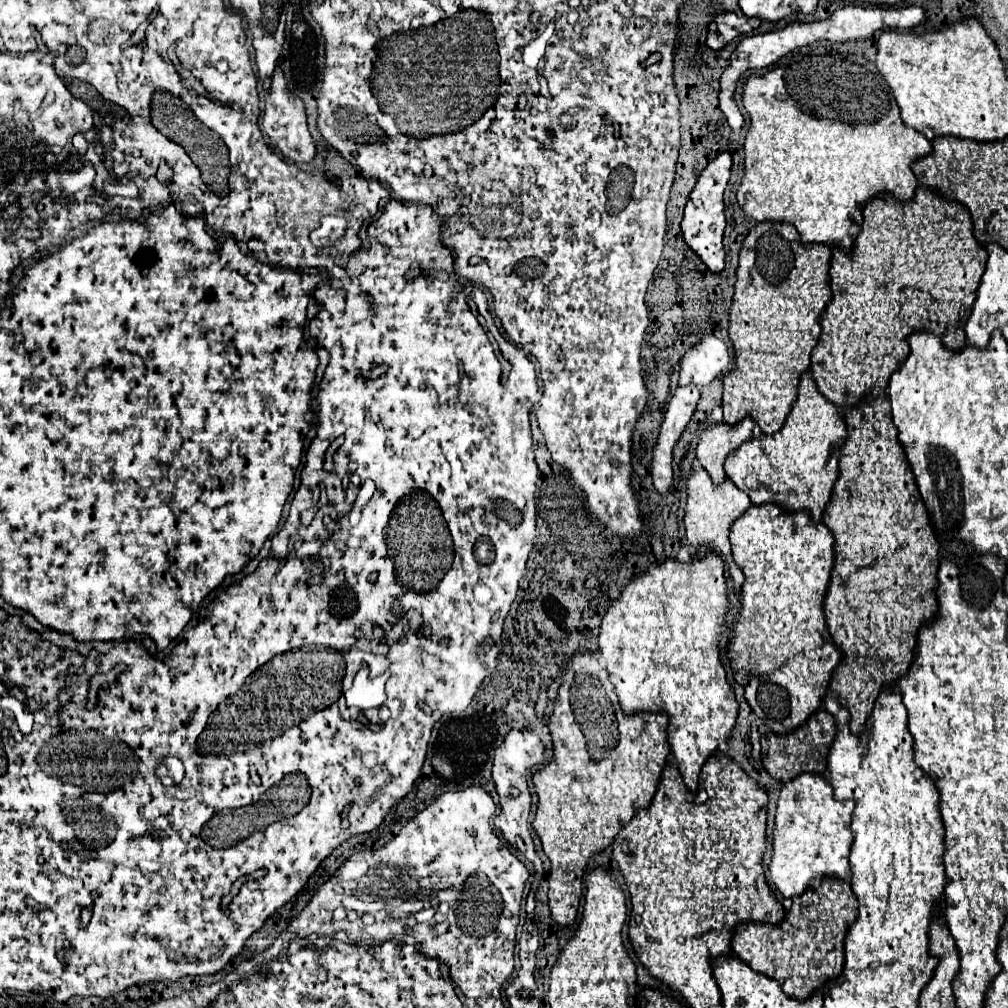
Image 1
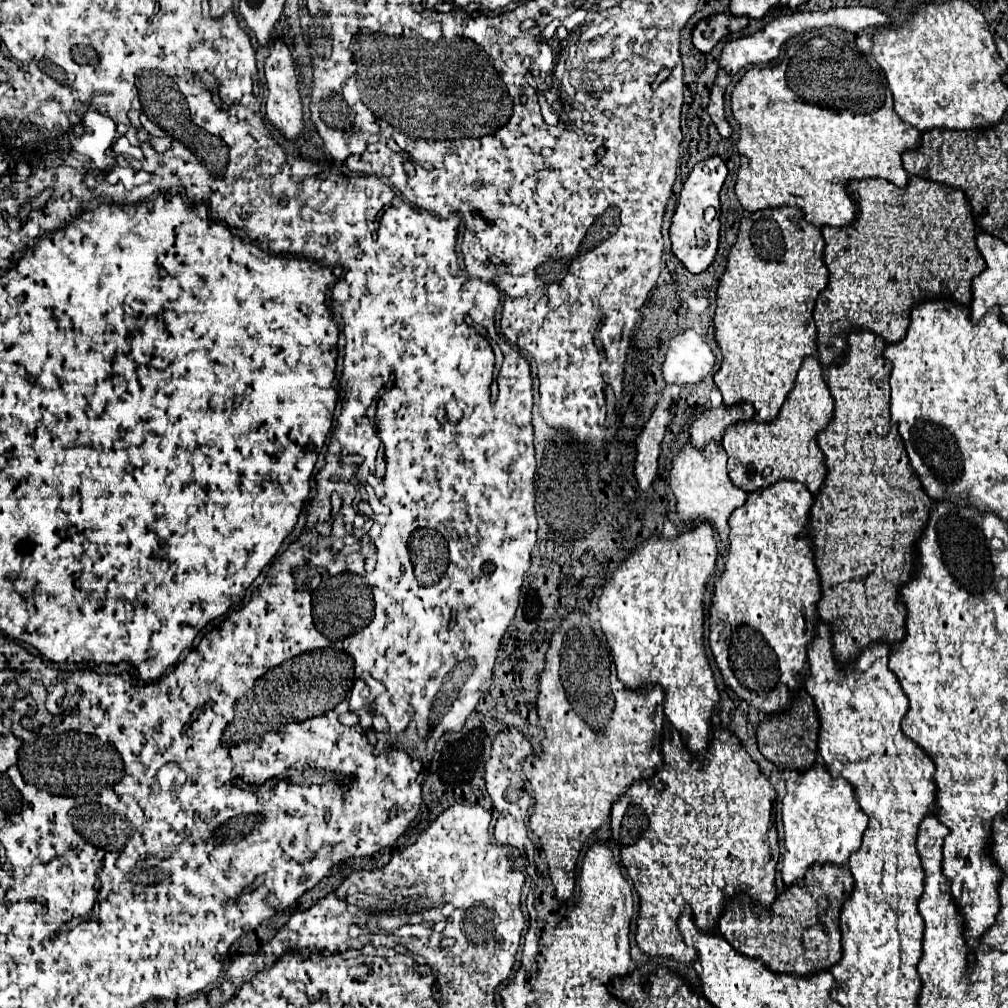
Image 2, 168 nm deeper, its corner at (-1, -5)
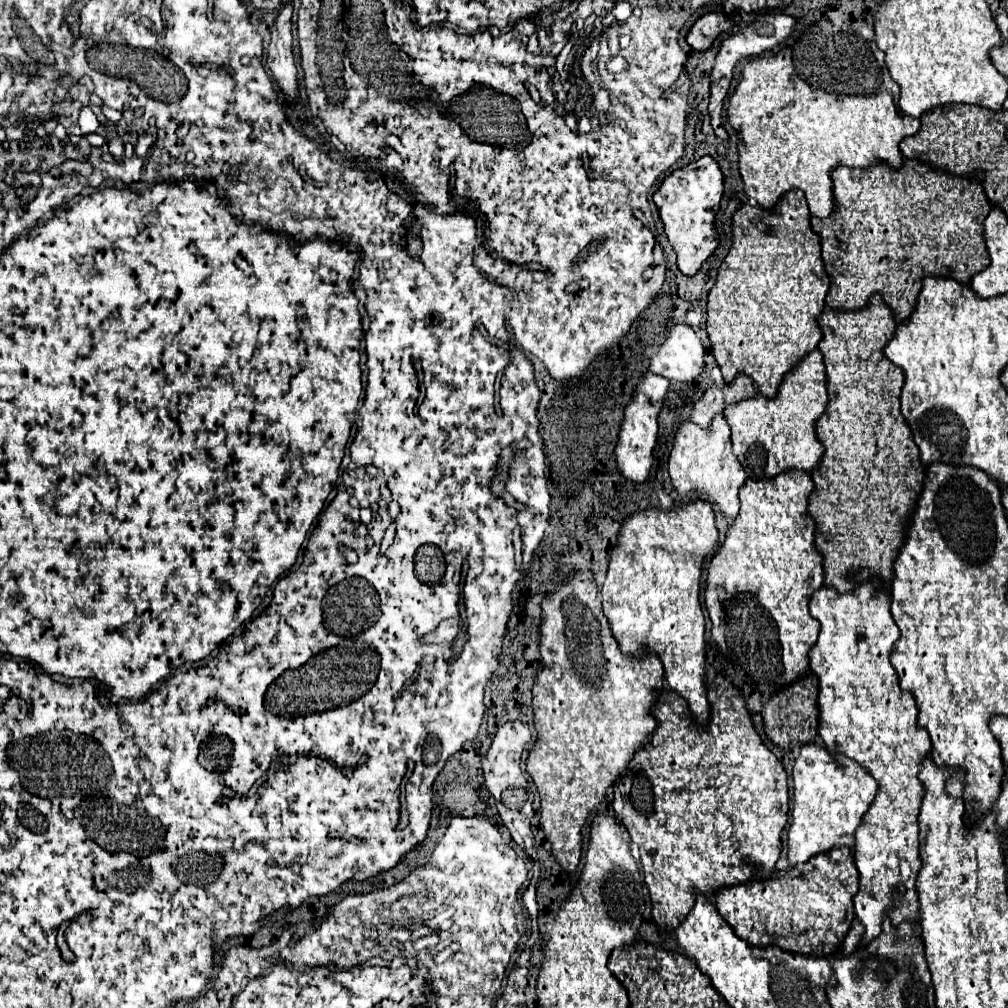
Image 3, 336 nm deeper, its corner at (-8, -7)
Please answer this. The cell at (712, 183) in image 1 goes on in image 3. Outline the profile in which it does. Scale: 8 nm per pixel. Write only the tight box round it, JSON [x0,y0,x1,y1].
[654,156,724,276]

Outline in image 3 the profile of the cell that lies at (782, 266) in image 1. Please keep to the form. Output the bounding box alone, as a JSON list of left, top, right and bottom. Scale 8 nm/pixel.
[706,190,830,398]

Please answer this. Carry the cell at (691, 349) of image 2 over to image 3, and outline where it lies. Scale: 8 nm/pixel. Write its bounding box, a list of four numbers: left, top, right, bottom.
[650,324,704,382]

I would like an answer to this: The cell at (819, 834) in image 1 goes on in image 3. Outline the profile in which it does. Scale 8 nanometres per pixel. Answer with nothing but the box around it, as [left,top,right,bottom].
[788,744,878,866]

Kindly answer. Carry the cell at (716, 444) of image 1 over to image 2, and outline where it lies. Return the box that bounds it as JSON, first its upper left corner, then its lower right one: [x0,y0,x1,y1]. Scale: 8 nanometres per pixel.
[689,402,755,450]

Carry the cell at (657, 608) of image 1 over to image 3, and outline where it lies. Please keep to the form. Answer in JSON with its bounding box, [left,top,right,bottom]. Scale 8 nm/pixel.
[602,500,718,722]

